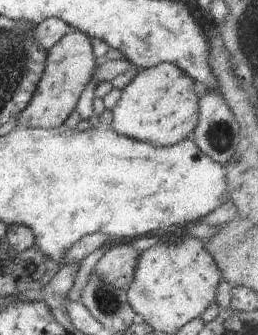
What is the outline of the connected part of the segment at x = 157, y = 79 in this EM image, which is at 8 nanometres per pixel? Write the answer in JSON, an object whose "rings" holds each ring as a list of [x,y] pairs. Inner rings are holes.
{"rings":[[[163,63],[142,70],[138,67],[136,76],[121,91],[120,100],[111,110],[115,132],[154,147],[175,146],[191,138],[199,120],[199,89],[178,66]]]}

